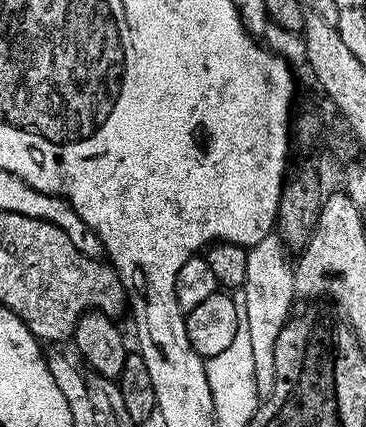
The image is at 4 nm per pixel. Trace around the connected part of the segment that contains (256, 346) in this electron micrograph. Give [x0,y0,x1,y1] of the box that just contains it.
[240,234,296,401]

